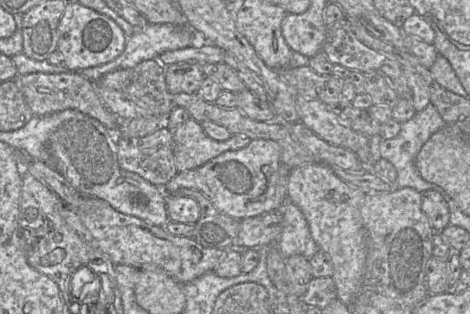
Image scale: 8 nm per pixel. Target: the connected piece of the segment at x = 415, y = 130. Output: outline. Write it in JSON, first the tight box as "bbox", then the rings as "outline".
{"bbox":[377,104,445,192],"outline":[[[429,104],[422,111],[416,112],[410,120],[401,123],[401,130],[395,138],[377,140],[377,148],[380,158],[390,162],[397,171],[397,179],[394,184],[395,188],[408,187],[419,192],[430,190],[435,191],[435,186],[433,186],[433,184],[425,184],[424,180],[421,178],[415,178],[414,159],[431,135],[443,128],[445,125],[445,121],[442,119],[436,108],[432,104]]]}

